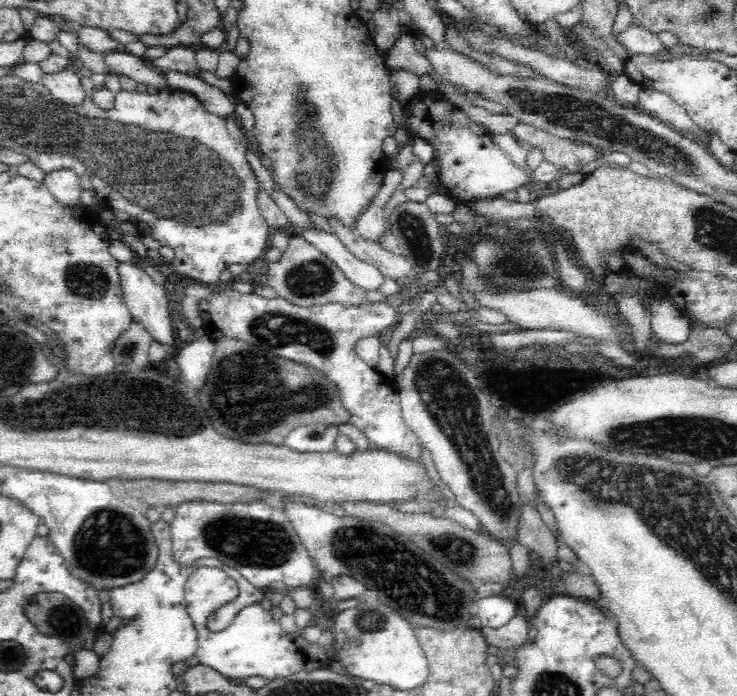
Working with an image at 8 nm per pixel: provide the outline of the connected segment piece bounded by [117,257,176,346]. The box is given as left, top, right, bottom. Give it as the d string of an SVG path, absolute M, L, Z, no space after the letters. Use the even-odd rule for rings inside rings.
M136 257L129 262L120 263L118 273L120 278L123 299L131 312L133 322L141 324L150 337L160 345L171 346L174 341L175 325L170 316L168 298L163 286L157 283L143 270L143 264Z

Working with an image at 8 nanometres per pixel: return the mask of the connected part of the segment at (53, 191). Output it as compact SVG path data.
M64 168L49 172L45 176L43 183L50 195L53 195L58 203L68 207L78 207L84 206L80 198L80 179L81 177L74 170Z

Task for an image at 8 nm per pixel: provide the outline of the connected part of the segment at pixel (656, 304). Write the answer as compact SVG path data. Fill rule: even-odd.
M665 298L654 300L650 311L653 339L670 345L682 345L688 341L690 323Z

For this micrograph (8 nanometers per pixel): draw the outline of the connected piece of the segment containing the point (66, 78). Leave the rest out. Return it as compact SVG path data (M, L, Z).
M73 66L56 74L44 73L41 83L51 92L56 101L64 104L79 107L86 98L80 77L74 72Z

